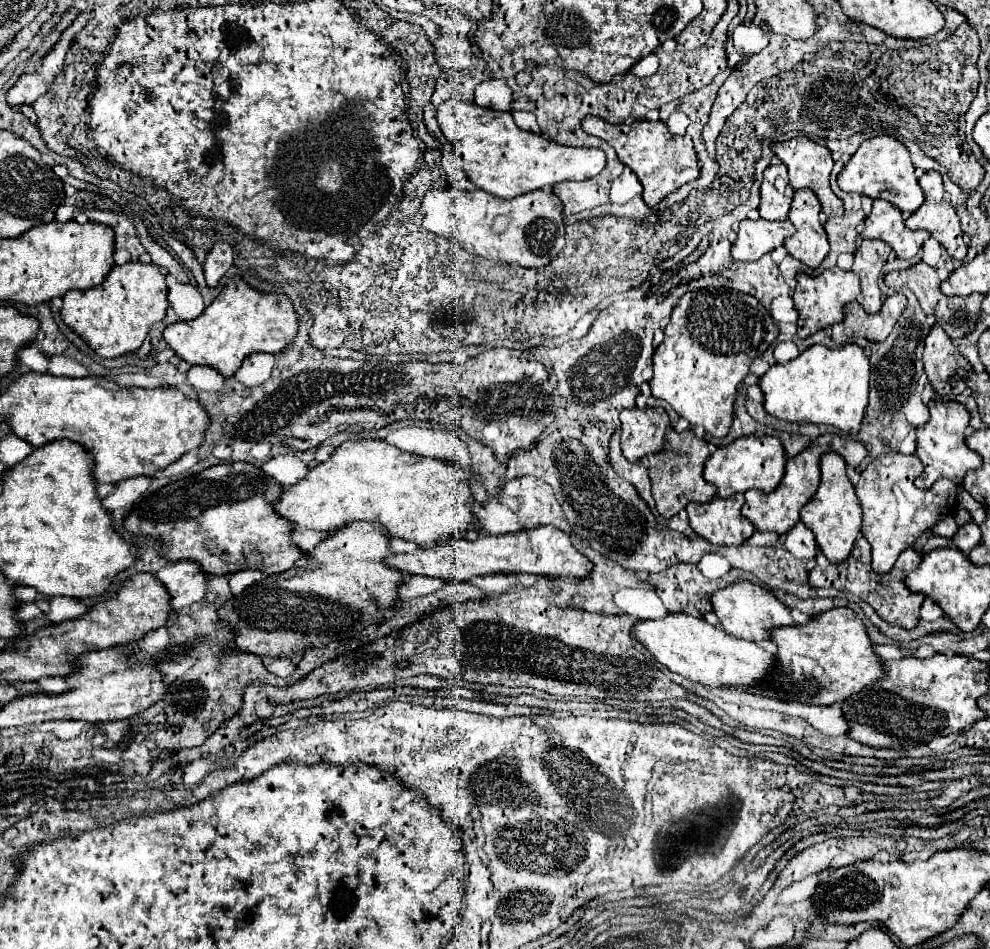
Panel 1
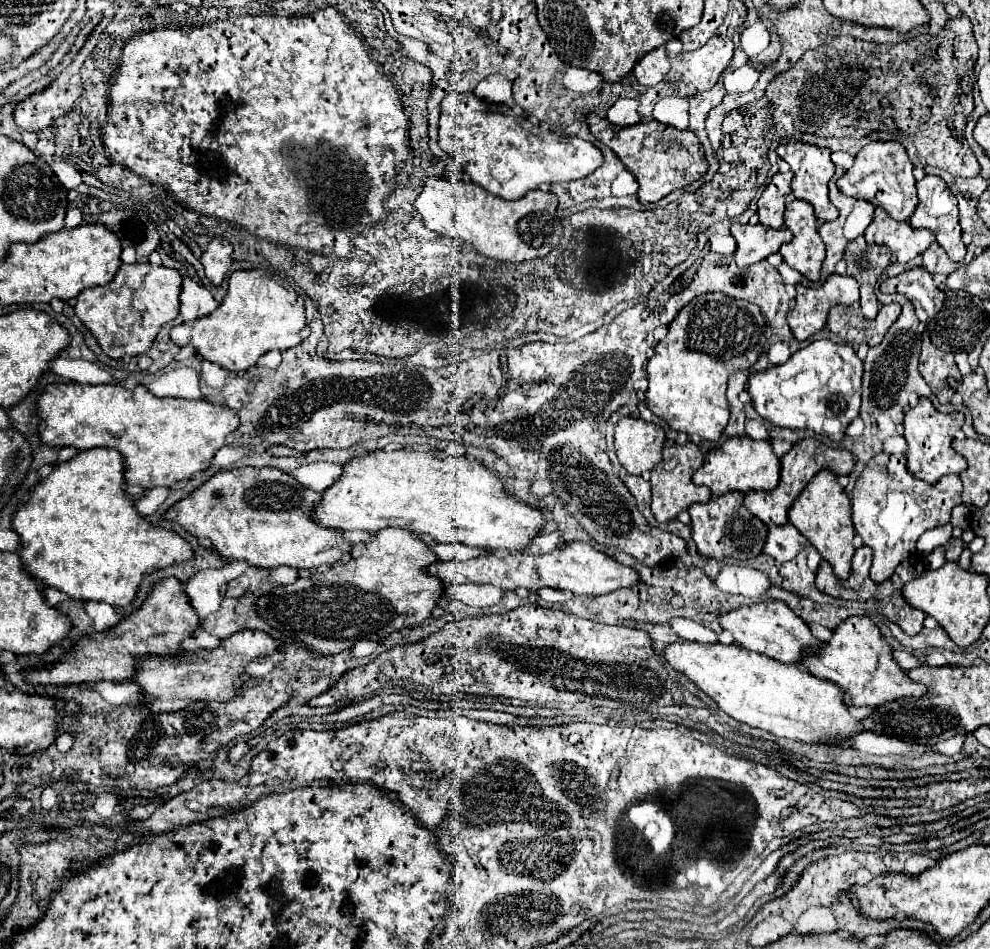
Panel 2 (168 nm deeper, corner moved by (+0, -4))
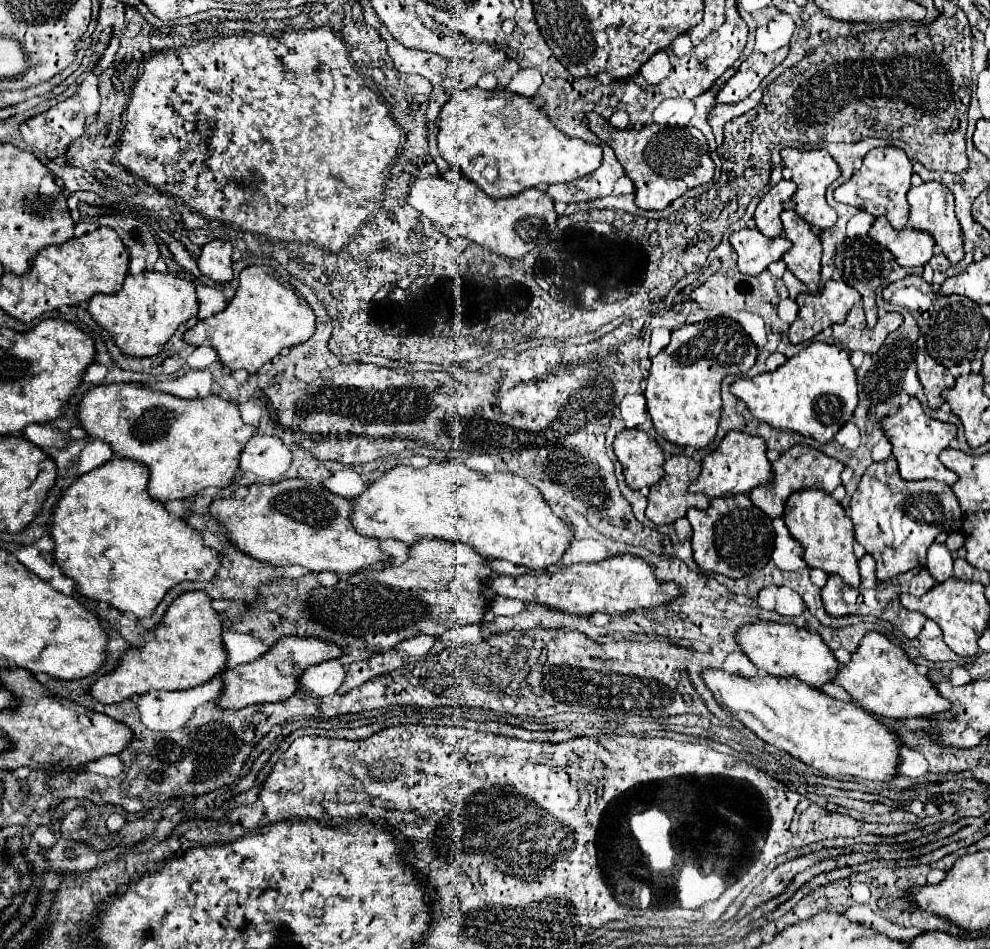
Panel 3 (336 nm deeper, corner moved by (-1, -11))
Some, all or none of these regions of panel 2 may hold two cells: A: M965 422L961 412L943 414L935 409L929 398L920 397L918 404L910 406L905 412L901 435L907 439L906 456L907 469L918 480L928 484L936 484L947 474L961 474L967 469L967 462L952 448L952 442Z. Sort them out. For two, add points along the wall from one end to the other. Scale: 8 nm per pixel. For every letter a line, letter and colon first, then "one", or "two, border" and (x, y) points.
A: one

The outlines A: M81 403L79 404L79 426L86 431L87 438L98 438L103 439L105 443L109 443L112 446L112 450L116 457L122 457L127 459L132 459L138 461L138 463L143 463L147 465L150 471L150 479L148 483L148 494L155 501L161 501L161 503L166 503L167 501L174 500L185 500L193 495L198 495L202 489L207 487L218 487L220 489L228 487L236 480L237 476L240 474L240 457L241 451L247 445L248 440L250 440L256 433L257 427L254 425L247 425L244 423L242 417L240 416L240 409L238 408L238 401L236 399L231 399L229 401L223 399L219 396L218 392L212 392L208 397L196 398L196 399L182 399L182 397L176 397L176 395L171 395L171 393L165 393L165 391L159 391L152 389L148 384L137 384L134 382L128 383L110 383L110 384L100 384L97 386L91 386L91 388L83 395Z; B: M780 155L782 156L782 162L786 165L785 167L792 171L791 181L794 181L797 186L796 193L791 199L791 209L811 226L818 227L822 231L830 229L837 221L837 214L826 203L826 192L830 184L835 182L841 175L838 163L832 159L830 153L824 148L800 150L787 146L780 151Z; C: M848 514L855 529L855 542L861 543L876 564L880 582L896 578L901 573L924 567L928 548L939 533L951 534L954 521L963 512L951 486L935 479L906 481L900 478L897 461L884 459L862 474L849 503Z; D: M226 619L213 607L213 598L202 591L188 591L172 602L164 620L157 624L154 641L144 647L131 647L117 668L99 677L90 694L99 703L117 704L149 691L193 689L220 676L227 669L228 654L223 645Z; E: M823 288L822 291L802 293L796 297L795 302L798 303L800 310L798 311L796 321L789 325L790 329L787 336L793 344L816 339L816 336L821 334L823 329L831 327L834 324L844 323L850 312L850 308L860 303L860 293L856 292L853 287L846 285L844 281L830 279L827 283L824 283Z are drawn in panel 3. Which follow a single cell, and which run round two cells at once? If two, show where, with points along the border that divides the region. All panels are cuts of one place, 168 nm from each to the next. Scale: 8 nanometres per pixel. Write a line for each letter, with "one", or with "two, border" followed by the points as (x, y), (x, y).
A: one
B: one
C: one
D: one
E: one

